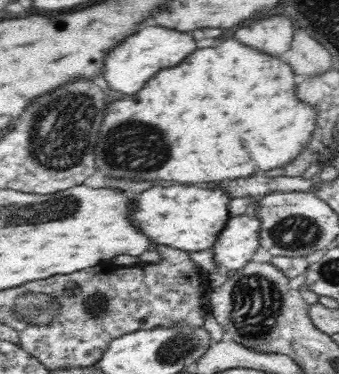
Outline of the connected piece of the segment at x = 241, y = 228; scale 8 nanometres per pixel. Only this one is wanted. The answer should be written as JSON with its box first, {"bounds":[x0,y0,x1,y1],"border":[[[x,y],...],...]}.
{"bounds":[212,213,262,270],"border":[[[257,213],[232,216],[220,232],[212,251],[221,270],[243,268],[260,247],[259,233],[262,222]]]}

